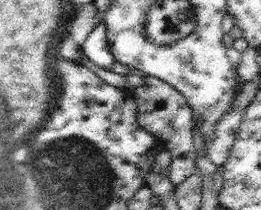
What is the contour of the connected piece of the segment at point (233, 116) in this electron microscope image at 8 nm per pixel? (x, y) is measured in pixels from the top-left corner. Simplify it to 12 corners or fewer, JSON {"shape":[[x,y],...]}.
{"shape":[[231,107],[217,123],[207,159],[223,167],[245,109]]}

